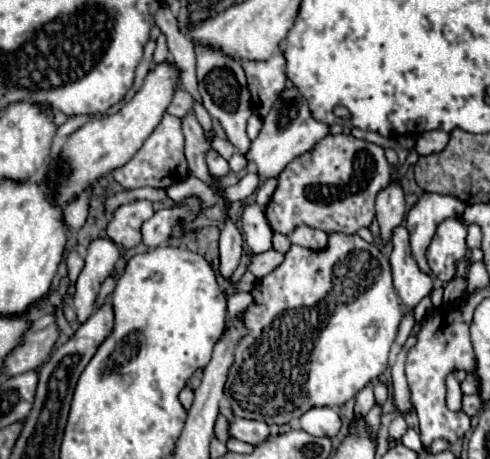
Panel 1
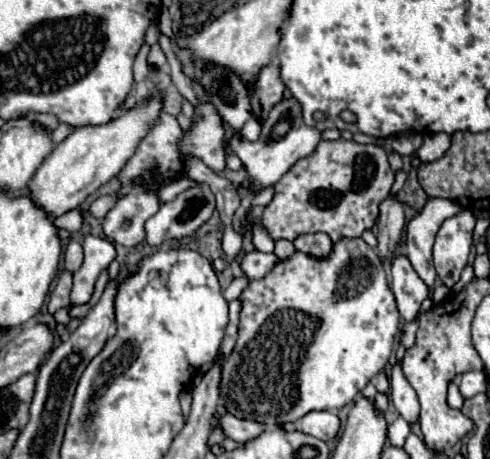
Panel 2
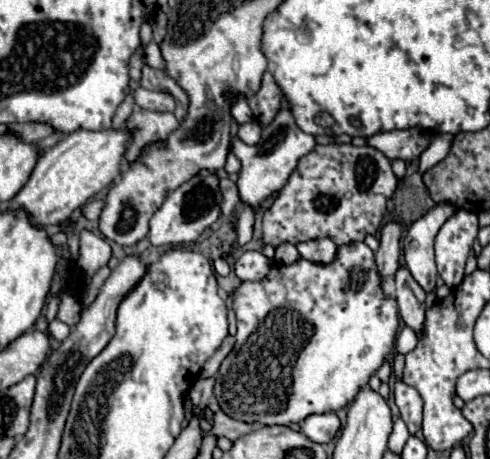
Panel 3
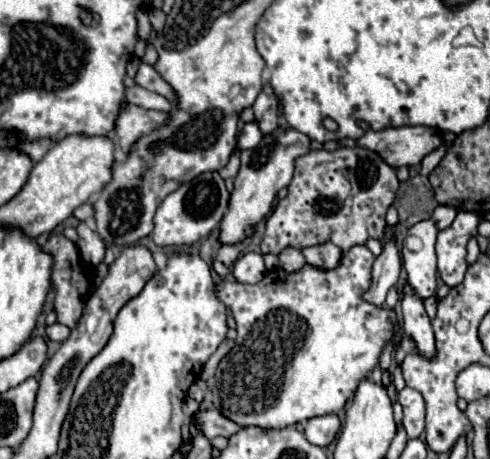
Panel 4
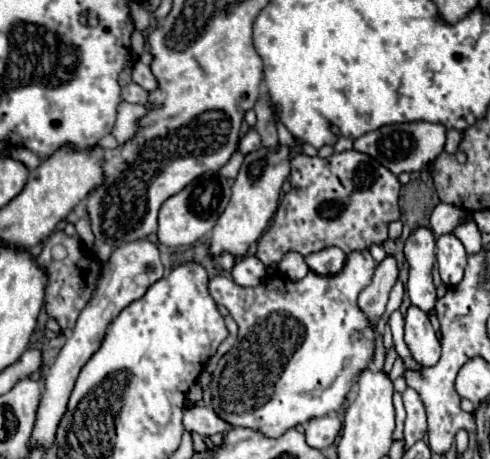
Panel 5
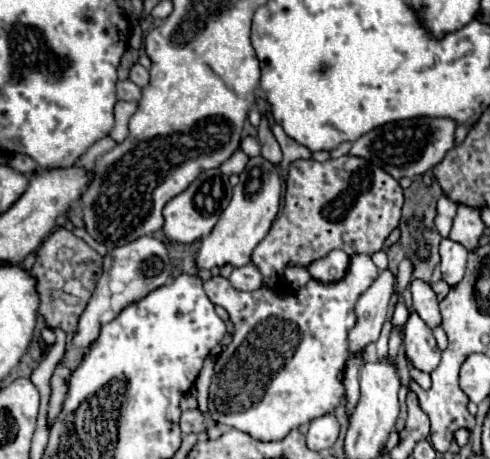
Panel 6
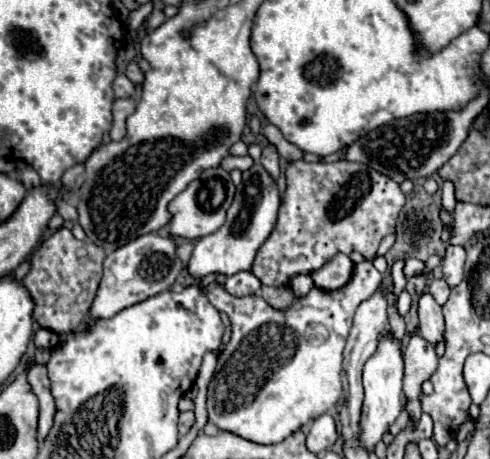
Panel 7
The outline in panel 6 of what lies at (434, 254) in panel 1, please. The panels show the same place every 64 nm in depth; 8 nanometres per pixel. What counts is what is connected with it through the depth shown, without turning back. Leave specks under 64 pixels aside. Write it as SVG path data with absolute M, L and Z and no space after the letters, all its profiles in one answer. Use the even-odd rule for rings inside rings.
M450 238L442 240L442 244L440 244L442 280L446 280L450 286L456 286L464 278L466 256L468 256L468 250L462 244L452 242Z

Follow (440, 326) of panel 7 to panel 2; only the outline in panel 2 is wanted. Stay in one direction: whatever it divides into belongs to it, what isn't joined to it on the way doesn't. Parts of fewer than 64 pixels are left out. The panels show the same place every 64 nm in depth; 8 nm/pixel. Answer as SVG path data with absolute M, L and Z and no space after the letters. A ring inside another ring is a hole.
M430 198L424 210L406 226L406 258L410 260L422 282L432 288L436 270L432 264L432 246L442 222L460 212L460 204L444 198Z

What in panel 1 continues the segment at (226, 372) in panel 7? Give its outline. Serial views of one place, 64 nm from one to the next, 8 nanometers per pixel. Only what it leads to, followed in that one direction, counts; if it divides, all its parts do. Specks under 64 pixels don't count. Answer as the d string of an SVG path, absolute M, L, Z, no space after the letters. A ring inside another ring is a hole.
M336 234L336 236L328 236L328 248L320 250L320 252L312 252L300 246L292 246L286 256L284 262L272 270L268 276L260 278L254 288L250 290L254 302L246 308L244 312L244 326L246 326L246 334L242 336L242 340L238 342L236 350L234 350L234 364L230 366L228 378L226 378L226 386L224 386L224 394L232 406L234 416L238 418L250 418L250 420L260 420L266 424L288 424L294 418L300 418L304 412L308 412L310 408L316 406L342 406L348 400L352 400L356 396L356 392L360 392L370 380L378 378L386 366L388 366L388 354L390 354L390 346L396 338L398 332L398 324L400 324L400 316L402 316L402 306L398 302L396 290L392 286L392 274L390 274L390 264L388 258L382 254L382 250L374 244L368 244L366 240L362 240L360 236L348 236L348 234Z

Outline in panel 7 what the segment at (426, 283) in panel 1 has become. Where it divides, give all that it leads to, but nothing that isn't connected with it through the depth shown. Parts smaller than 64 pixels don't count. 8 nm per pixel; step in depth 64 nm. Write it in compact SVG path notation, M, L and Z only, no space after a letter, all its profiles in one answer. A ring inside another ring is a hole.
M416 330L404 348L404 396L406 396L406 412L408 422L418 424L422 416L422 384L432 376L438 366L438 356L434 348L428 348L424 340L420 340L420 332Z

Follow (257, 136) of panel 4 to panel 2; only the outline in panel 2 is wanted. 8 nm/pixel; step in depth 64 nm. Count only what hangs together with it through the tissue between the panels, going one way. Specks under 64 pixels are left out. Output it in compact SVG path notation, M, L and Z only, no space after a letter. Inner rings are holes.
M250 118L250 120L242 126L240 136L242 136L244 140L250 140L250 142L258 140L258 138L260 138L260 122L258 122L256 118Z

